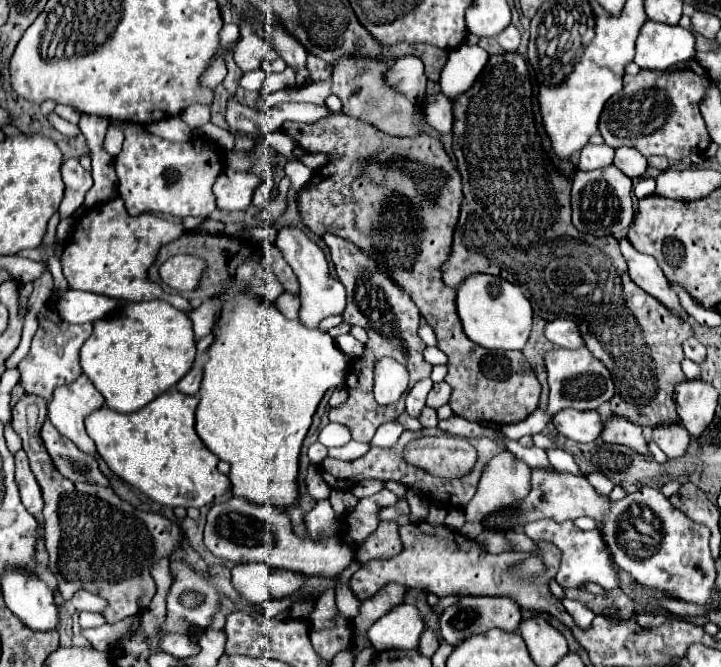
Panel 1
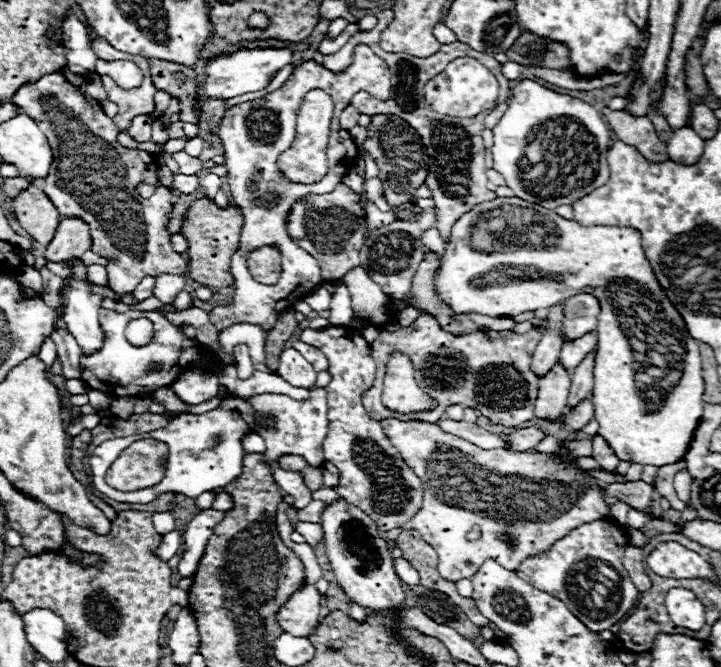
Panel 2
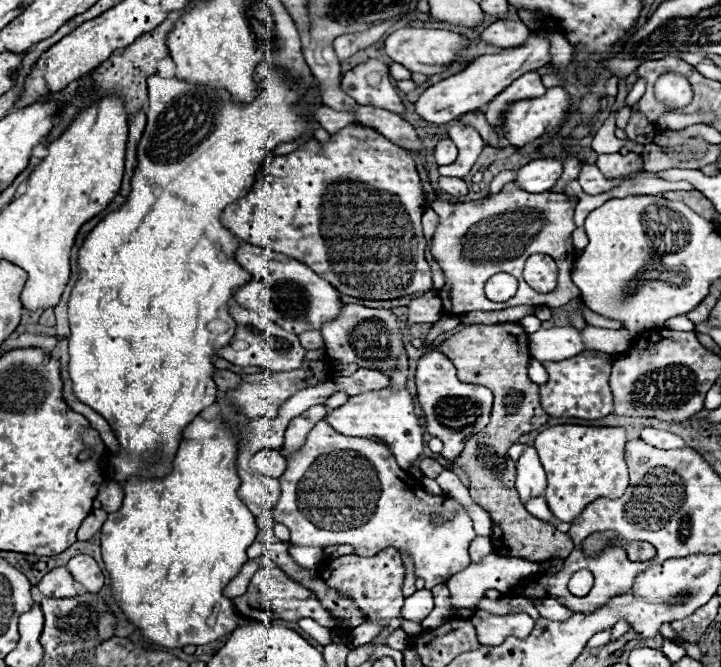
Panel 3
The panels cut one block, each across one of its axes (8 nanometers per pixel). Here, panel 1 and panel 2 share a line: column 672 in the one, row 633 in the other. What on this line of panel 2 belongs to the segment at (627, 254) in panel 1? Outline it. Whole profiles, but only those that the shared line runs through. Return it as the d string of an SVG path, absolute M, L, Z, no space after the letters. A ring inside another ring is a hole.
M304 584L290 596L290 600L278 610L278 622L284 632L294 636L310 636L318 626L320 592L312 584Z

